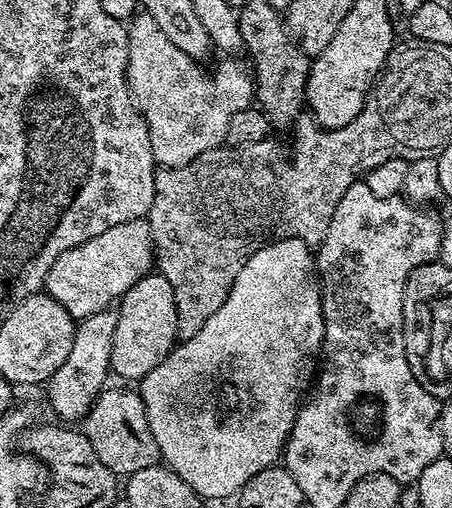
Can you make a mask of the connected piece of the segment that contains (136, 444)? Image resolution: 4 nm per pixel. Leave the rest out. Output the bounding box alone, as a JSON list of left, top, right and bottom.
[81,388,160,476]

